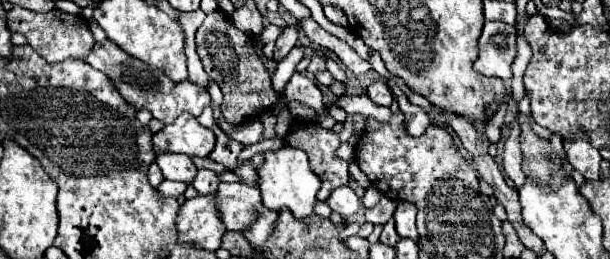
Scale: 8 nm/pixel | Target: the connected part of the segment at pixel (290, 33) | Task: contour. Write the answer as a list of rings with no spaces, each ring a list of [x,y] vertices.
[[[286,26],[280,34],[280,38],[276,40],[276,52],[274,52],[274,60],[282,60],[298,42],[298,28],[296,26]]]

